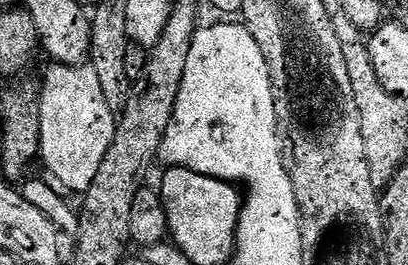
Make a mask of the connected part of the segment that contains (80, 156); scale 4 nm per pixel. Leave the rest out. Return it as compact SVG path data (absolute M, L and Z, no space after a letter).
M56 63L49 67L42 80L38 102L40 160L67 193L84 194L88 186L92 186L100 162L104 162L104 154L108 154L108 146L112 146L116 114L108 106L108 98L104 98L104 89L93 67Z

